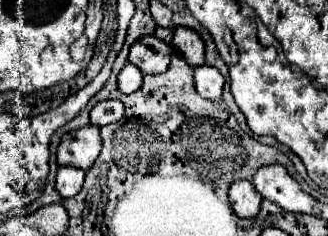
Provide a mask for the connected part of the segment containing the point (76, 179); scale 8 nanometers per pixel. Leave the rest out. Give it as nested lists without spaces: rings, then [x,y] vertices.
[[[59,167],[55,189],[59,191],[63,199],[75,197],[81,191],[83,181],[85,181],[85,171],[75,169],[75,167]]]

